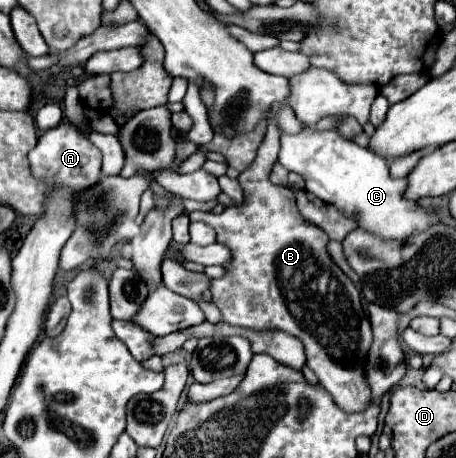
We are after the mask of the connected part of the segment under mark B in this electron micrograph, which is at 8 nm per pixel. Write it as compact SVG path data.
M272 105L272 117L268 117L268 131L258 149L256 159L238 177L246 203L240 207L228 207L222 213L212 213L212 211L188 213L190 219L198 219L212 225L218 235L216 241L228 245L232 251L232 261L226 265L228 273L222 279L212 279L214 305L220 309L222 321L230 325L250 327L250 329L280 329L290 335L296 335L306 347L306 359L308 359L306 365L316 373L320 385L330 393L336 405L344 411L364 411L372 403L372 391L364 371L368 361L368 351L372 345L370 321L362 311L360 291L334 265L334 261L326 253L328 235L316 225L308 223L306 227L306 221L296 209L294 193L270 181L270 171L272 165L276 163L278 149L280 149L280 137L278 137L280 129L276 125L276 109L280 109L280 105Z

